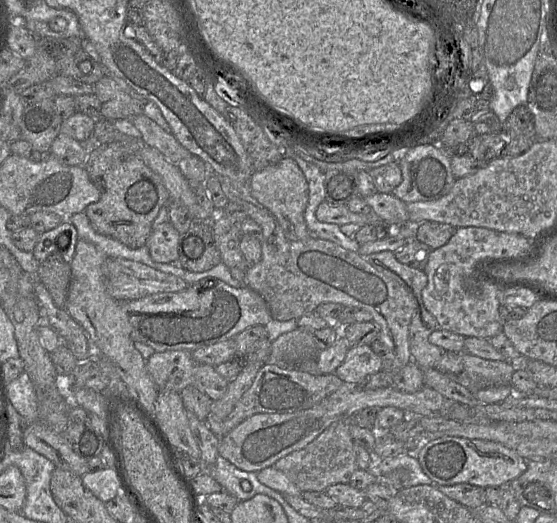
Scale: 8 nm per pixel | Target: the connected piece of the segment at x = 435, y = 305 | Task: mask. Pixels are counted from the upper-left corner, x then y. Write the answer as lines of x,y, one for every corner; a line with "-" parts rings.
459,227
449,241
432,250
424,269
428,282
422,290
422,301
435,317
439,329
464,337
489,339
503,331
500,317
500,289
478,277
475,266
487,257
522,256
530,248
530,239
518,234
484,227

